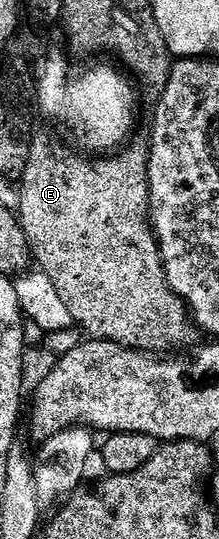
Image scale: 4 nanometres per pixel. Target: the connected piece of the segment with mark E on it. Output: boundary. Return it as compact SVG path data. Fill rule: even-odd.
M33 137L28 148L24 174L18 180L20 193L18 217L20 227L24 229L24 235L28 238L31 257L34 262L37 262L35 265L42 268L43 272L48 274L50 280L53 281L58 295L70 310L73 323L84 334L88 333L85 335L96 340L113 342L131 350L143 350L145 354L160 356L168 352L164 350L172 350L175 346L190 345L195 340L196 334L198 335L198 327L190 317L190 311L185 302L168 288L168 281L164 275L164 262L160 259L160 245L156 242L156 235L152 232L148 209L148 146L144 144L142 146L132 145L125 145L123 149L111 156L79 156L80 158L75 158L68 150L55 150L50 139Z

